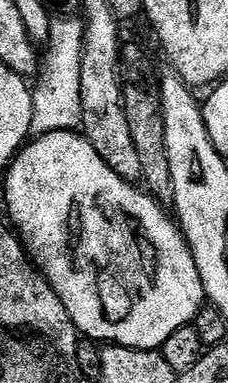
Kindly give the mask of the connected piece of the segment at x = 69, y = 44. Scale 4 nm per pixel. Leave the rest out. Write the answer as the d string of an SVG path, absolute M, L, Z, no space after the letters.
M77 16L54 19L50 38L45 42L43 67L37 86L32 89L30 135L38 138L47 133L74 131L82 125L81 110L81 54L84 48L86 23Z

